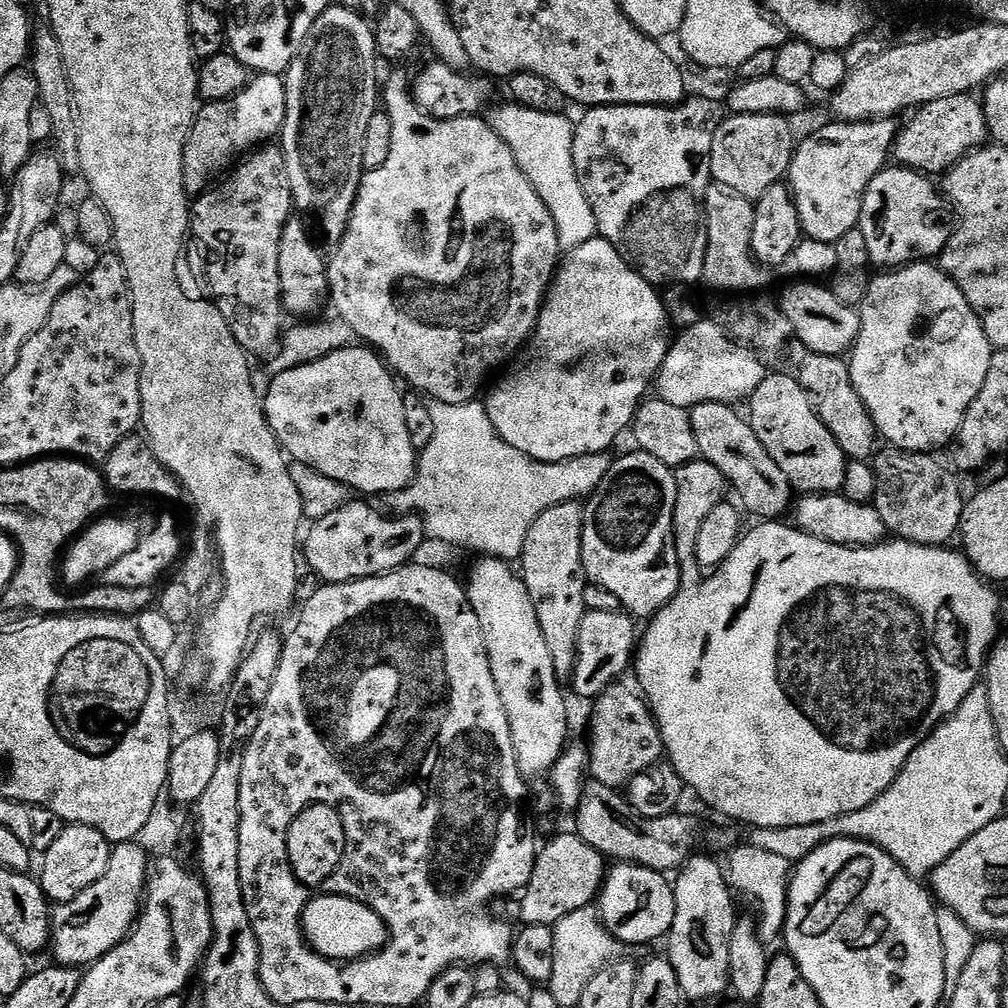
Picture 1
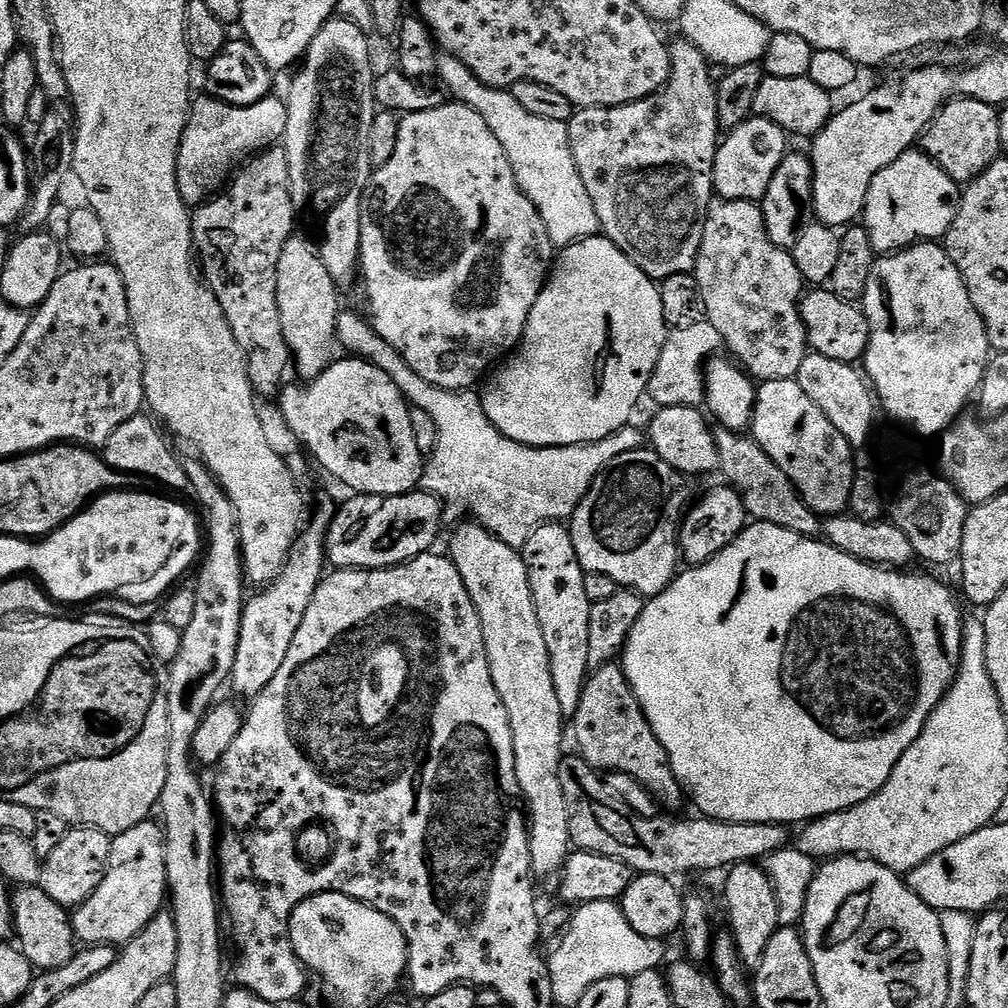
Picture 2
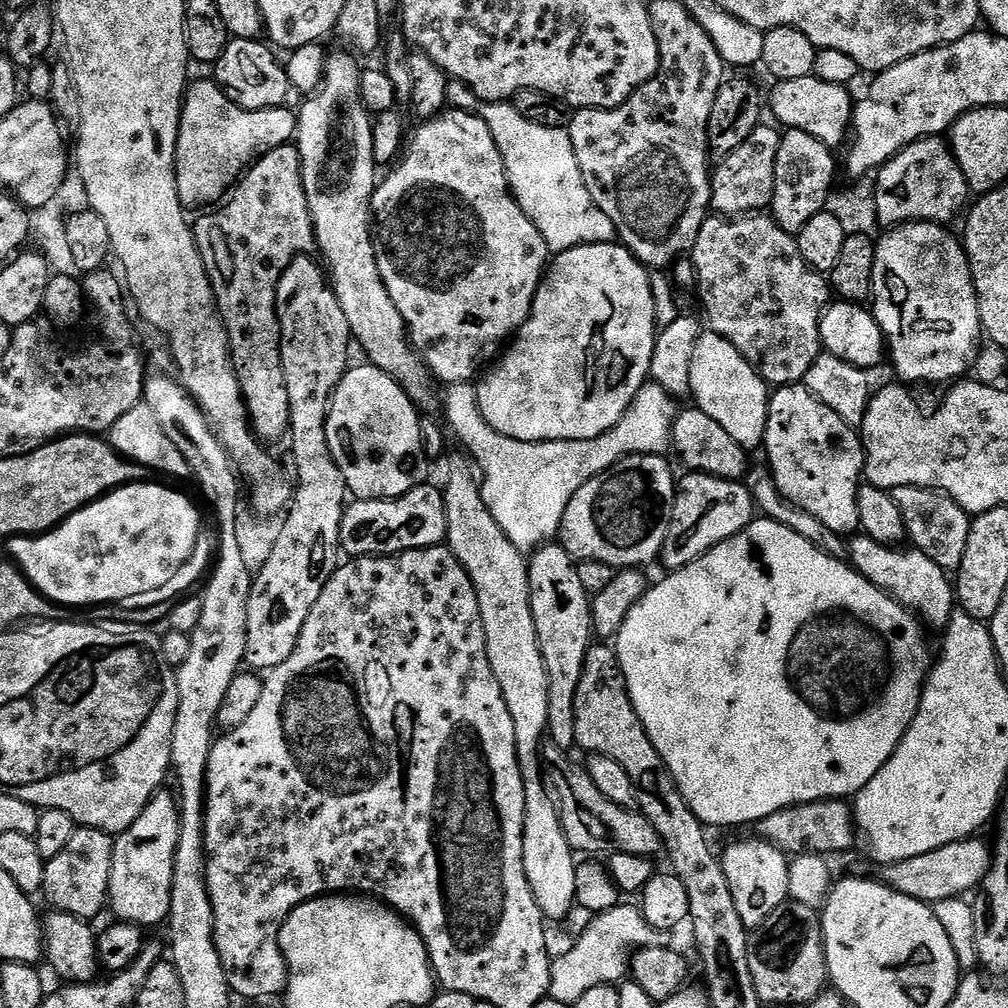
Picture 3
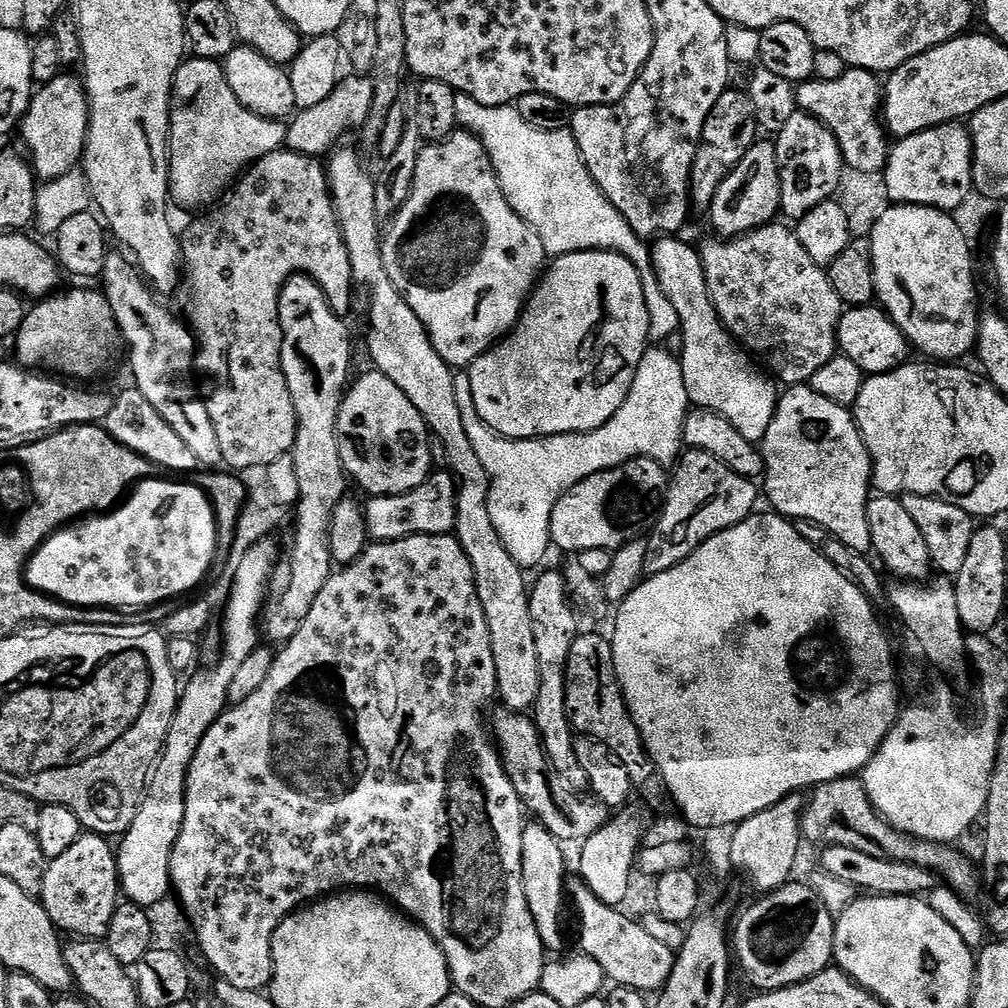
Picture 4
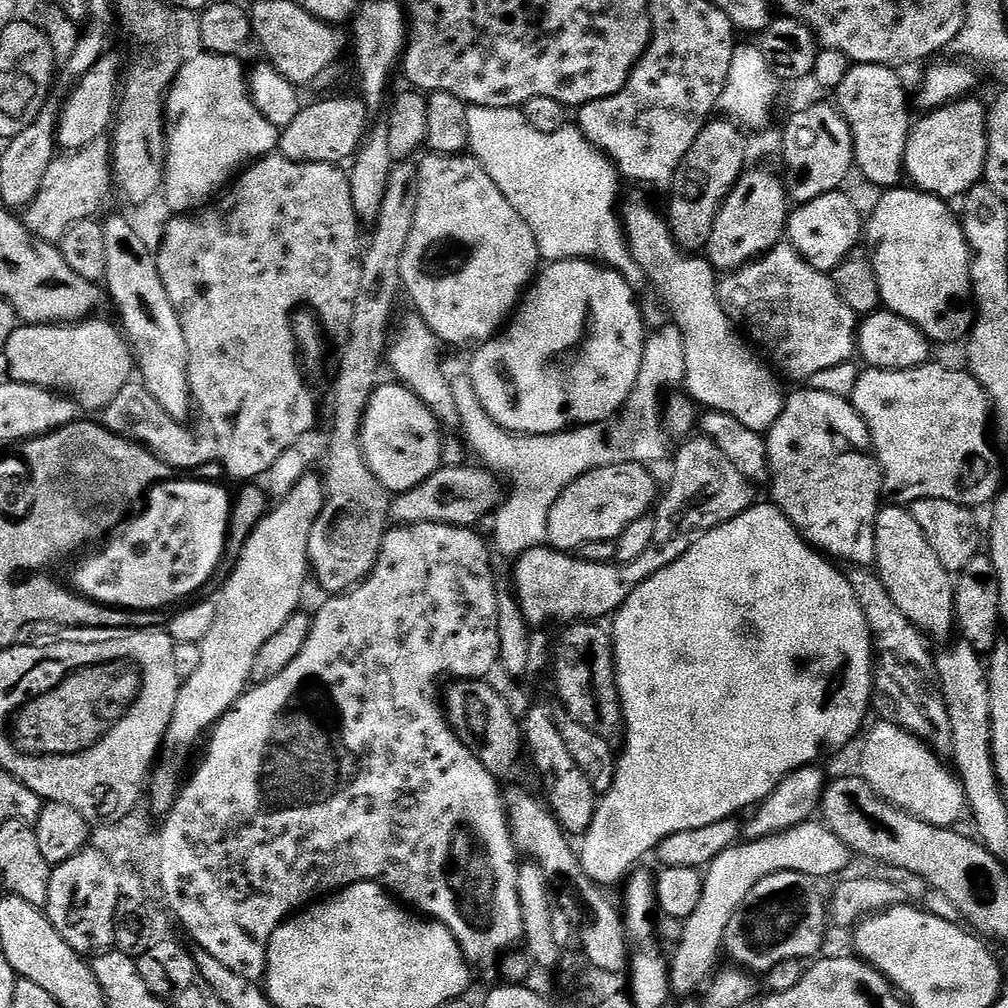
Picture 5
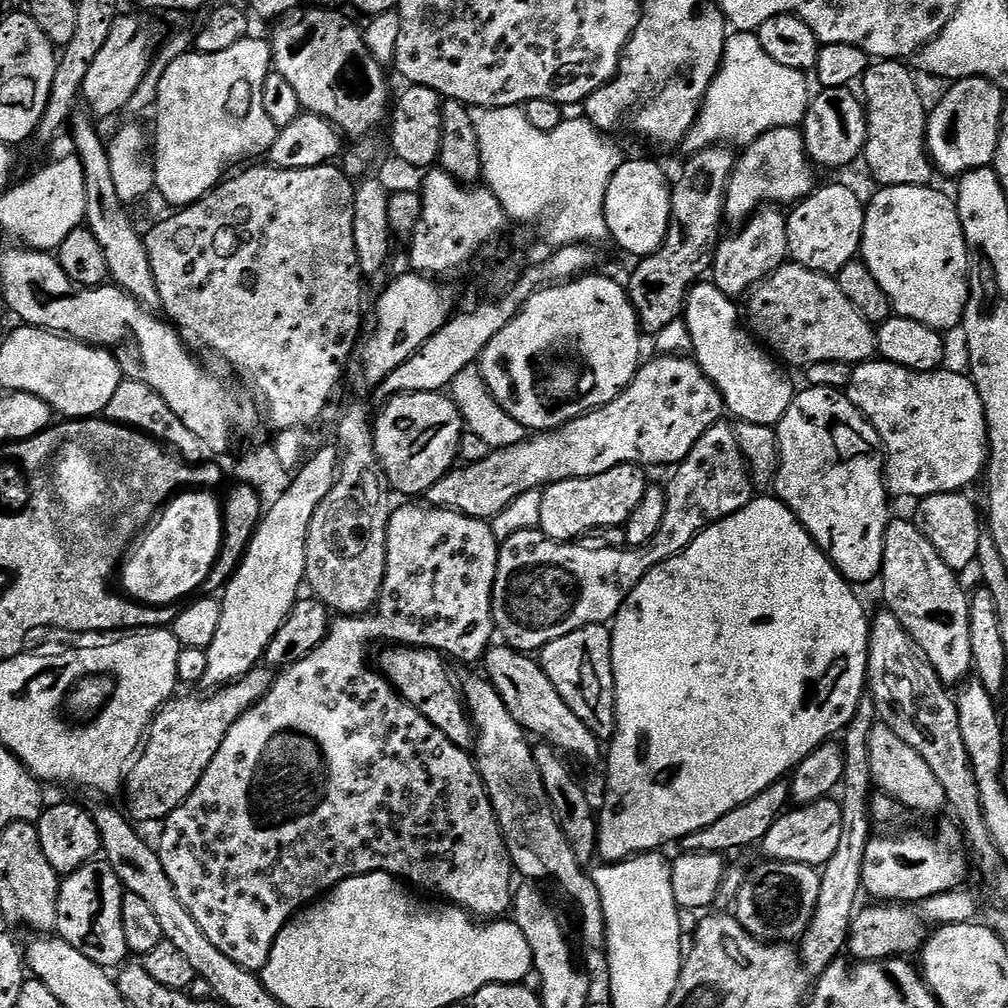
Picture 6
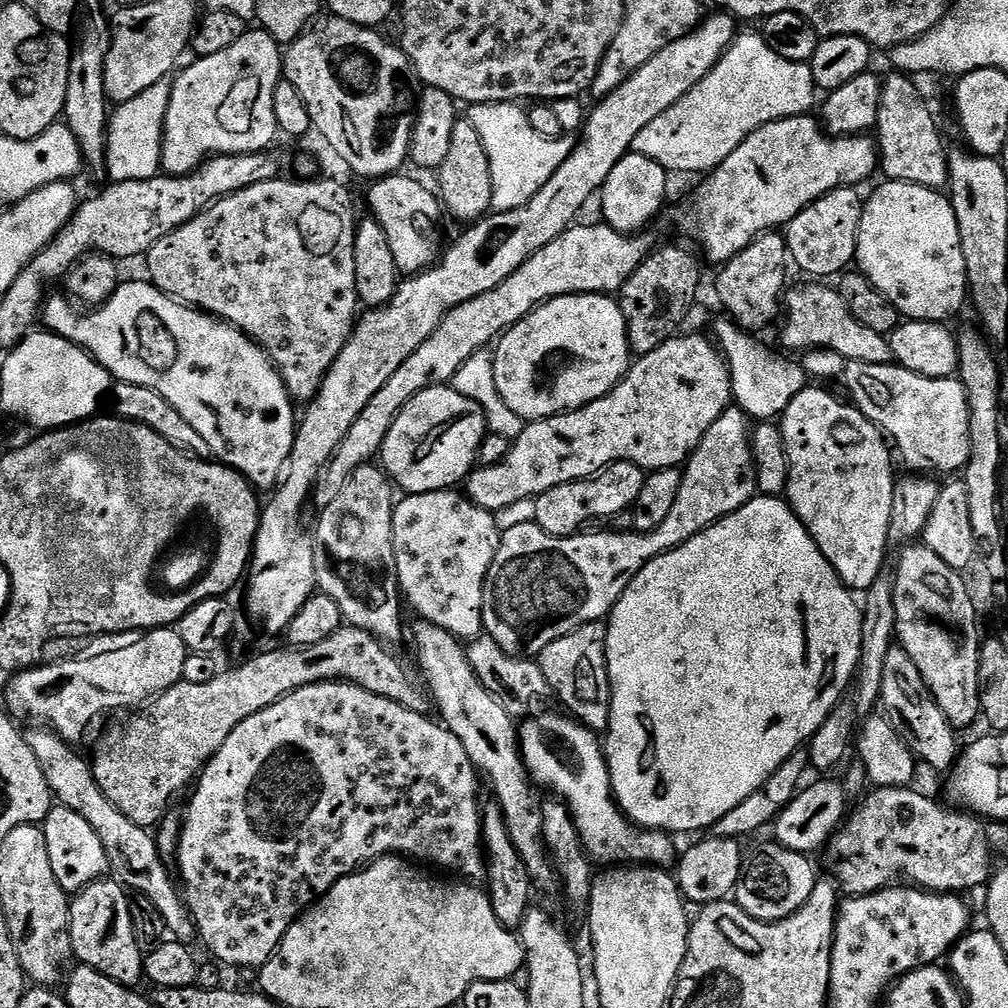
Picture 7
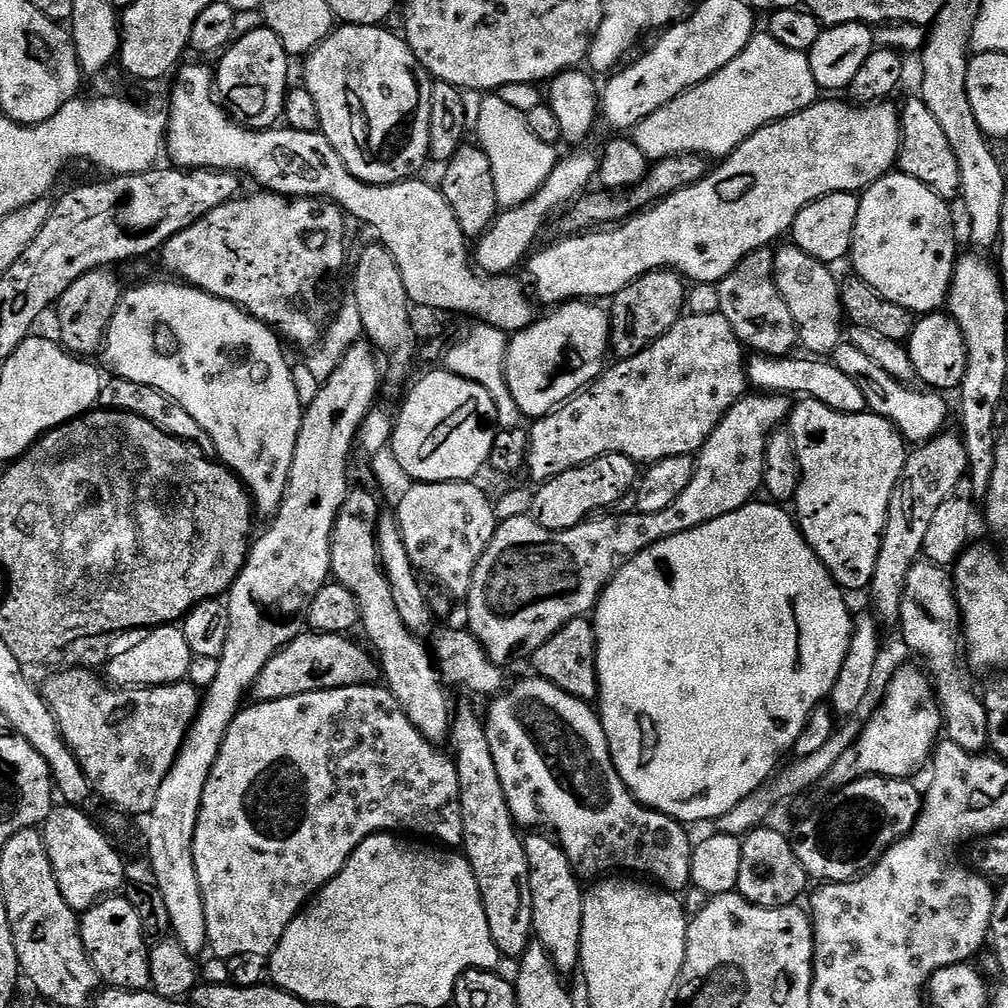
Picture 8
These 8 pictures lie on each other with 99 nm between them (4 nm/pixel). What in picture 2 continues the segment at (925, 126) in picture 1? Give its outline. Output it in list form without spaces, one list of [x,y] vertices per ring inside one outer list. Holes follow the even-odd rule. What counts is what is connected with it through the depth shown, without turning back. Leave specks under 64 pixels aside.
[[[961,96],[949,100],[920,137],[918,144],[922,151],[950,178],[954,183],[966,186],[974,178],[978,178],[996,160],[1001,159],[1000,114],[997,105],[971,100]]]

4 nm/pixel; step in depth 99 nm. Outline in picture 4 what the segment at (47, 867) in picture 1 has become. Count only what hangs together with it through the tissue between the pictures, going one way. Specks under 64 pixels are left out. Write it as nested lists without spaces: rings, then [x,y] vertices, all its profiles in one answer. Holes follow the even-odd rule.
[[[82,834],[66,854],[48,862],[42,890],[38,897],[46,914],[61,933],[72,938],[99,940],[107,937],[110,918],[121,899],[120,875],[116,869],[116,853],[105,837]]]

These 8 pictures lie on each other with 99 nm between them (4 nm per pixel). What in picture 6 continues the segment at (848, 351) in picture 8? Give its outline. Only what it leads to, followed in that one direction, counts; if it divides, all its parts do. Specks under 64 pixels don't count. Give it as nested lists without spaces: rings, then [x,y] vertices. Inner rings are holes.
[[[873,358],[865,360],[863,364],[857,364],[853,367],[852,377],[846,389],[846,395],[851,400],[852,405],[856,407],[860,413],[874,426],[874,430],[880,436],[880,442],[884,445],[886,453],[886,483],[889,493],[893,497],[902,494],[910,494],[911,496],[933,496],[934,494],[946,494],[947,492],[962,492],[971,489],[971,484],[976,479],[985,475],[988,466],[988,423],[984,417],[984,403],[978,394],[976,385],[963,371],[960,372],[944,372],[945,370],[937,370],[934,372],[915,372],[909,368],[903,368],[897,364],[889,364],[886,360]]]

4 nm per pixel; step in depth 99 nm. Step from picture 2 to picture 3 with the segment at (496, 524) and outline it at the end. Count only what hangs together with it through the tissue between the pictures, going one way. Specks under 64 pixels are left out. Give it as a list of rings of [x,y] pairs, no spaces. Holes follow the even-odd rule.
[[[469,382],[466,384],[450,384],[450,385],[447,385],[445,392],[448,392],[448,393],[446,393],[445,396],[443,393],[443,396],[442,396],[442,412],[443,412],[443,408],[444,408],[444,416],[445,416],[445,417],[443,416],[443,419],[446,421],[446,424],[447,424],[446,419],[448,419],[449,425],[447,424],[447,427],[450,429],[450,432],[451,432],[450,427],[452,427],[453,434],[456,435],[458,439],[460,439],[461,446],[465,448],[465,449],[464,448],[461,448],[461,449],[463,449],[463,451],[465,453],[467,453],[467,455],[469,457],[471,457],[471,459],[474,461],[474,463],[478,469],[479,475],[482,477],[482,483],[480,486],[480,489],[482,490],[482,498],[484,499],[484,501],[486,502],[486,506],[490,510],[490,514],[494,514],[494,522],[498,522],[498,526],[502,526],[502,534],[506,534],[506,538],[510,538],[510,542],[514,542],[514,546],[518,546],[519,548],[521,548],[521,550],[535,550],[535,549],[537,549],[549,542],[555,541],[557,539],[557,536],[558,536],[558,533],[560,530],[560,523],[562,522],[562,514],[566,514],[566,506],[570,506],[570,498],[574,498],[574,494],[578,494],[578,490],[582,490],[582,486],[586,486],[586,482],[590,482],[590,478],[594,478],[598,474],[602,474],[606,470],[610,470],[610,466],[614,466],[624,456],[641,456],[642,454],[650,454],[651,456],[664,456],[665,453],[667,453],[667,451],[669,451],[669,449],[672,448],[672,427],[674,426],[674,422],[676,421],[676,413],[678,411],[678,405],[676,405],[677,401],[674,399],[674,397],[672,397],[670,395],[669,392],[667,392],[666,390],[662,390],[662,386],[658,386],[657,384],[655,384],[653,382],[645,382],[644,385],[642,385],[642,387],[638,390],[638,394],[634,398],[634,402],[630,402],[630,406],[626,410],[626,414],[622,414],[622,418],[619,420],[619,422],[616,423],[616,425],[613,428],[611,428],[610,430],[606,430],[606,434],[602,434],[598,438],[586,438],[585,440],[543,440],[542,442],[538,442],[537,444],[535,444],[534,442],[522,442],[521,440],[515,440],[514,438],[510,438],[509,436],[503,436],[502,434],[498,434],[495,430],[493,430],[492,427],[489,426],[489,424],[486,423],[486,421],[482,418],[482,414],[480,413],[480,407],[478,406],[478,402],[476,401],[476,384],[475,383]]]

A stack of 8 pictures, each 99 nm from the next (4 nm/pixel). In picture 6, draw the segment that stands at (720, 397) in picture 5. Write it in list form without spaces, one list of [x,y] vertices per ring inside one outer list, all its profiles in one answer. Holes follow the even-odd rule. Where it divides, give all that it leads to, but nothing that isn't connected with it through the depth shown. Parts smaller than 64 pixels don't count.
[[[625,159],[622,166],[610,178],[610,186],[606,190],[606,202],[604,213],[606,214],[606,226],[611,243],[616,243],[624,252],[629,252],[635,258],[653,256],[662,246],[666,238],[666,230],[670,226],[670,210],[672,209],[672,190],[670,176],[663,172],[652,160]],[[711,282],[694,284],[688,289],[682,319],[690,330],[692,354],[701,370],[714,382],[727,411],[732,412],[735,419],[741,423],[748,421],[775,427],[789,408],[796,386],[784,372],[786,370],[745,328],[741,309],[739,312],[736,304],[733,297],[722,294]]]

